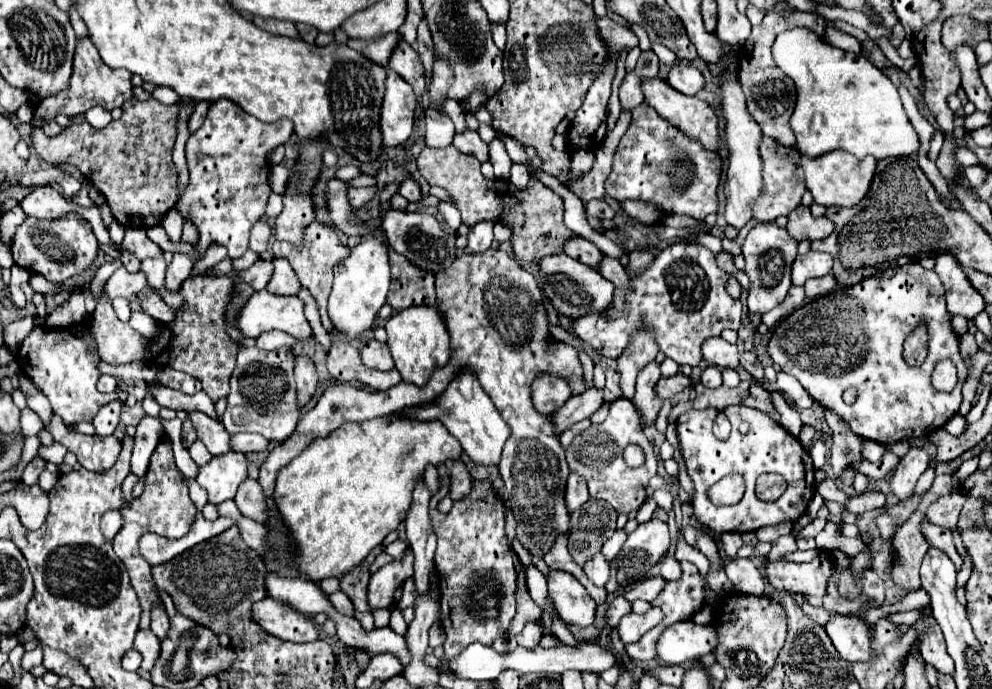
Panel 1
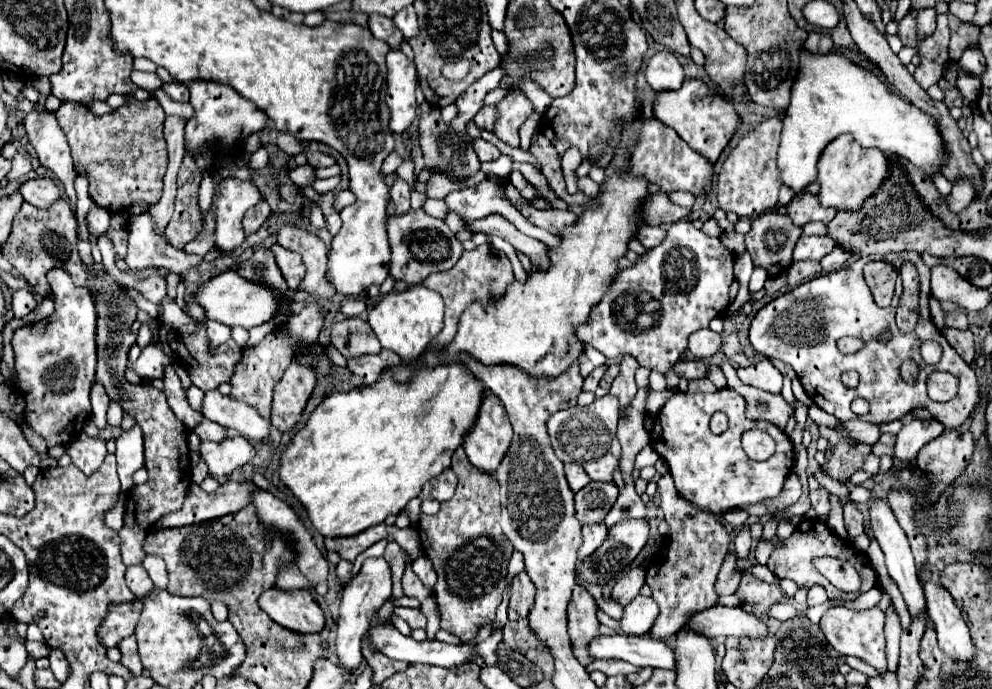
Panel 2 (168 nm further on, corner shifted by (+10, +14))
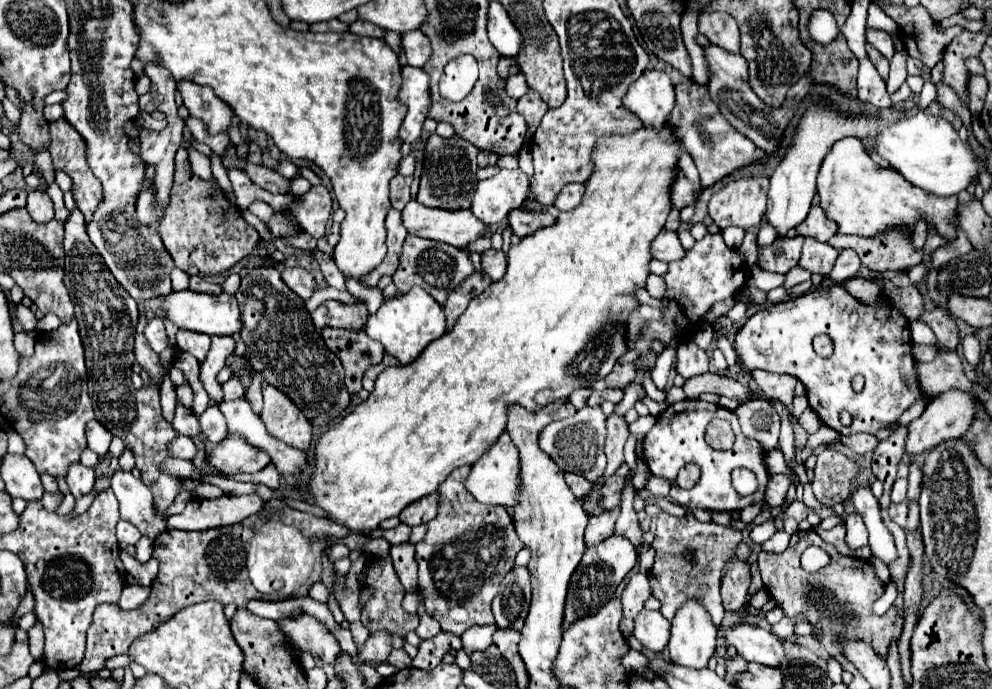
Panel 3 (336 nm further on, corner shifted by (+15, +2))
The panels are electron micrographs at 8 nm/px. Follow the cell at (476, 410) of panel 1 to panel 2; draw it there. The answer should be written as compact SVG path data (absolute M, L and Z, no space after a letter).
M485 390L477 420L463 440L469 462L483 472L497 470L501 456L505 456L505 448L509 448L511 436L513 430L501 400Z

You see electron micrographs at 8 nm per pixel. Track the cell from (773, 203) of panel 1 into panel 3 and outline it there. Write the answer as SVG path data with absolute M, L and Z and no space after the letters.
M740 178L712 196L708 204L708 214L720 230L728 226L754 228L764 218L766 196L768 178Z

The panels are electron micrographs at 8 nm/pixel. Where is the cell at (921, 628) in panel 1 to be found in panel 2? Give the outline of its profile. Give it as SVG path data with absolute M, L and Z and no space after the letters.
M875 498L875 500L871 502L871 528L875 528L875 538L877 538L883 554L885 554L887 570L889 570L891 578L895 580L895 584L899 586L911 618L917 618L917 616L921 616L921 614L927 614L927 604L925 604L921 580L919 580L919 576L917 576L917 566L915 566L913 554L911 554L911 548L909 548L909 540L907 540L905 532L899 528L899 522L895 520L891 506L889 506L887 502L879 500L879 498Z

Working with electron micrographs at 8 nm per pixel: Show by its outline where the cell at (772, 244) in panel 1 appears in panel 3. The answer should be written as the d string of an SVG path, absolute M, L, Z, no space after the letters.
M802 236L774 240L772 246L760 248L758 266L764 268L764 270L768 270L768 272L786 274L790 268L794 268L798 264L802 242L804 242Z

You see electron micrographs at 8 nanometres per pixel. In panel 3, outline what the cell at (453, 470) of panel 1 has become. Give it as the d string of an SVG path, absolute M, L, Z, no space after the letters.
M436 492L424 496L412 504L408 504L400 512L400 522L408 526L416 526L422 523L428 523L436 516Z

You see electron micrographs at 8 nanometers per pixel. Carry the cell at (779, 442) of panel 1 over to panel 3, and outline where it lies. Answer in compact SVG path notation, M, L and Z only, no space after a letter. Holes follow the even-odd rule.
M684 400L684 402L676 402L672 406L668 406L658 418L656 418L656 424L652 426L652 430L644 436L644 460L646 460L646 466L650 468L650 472L654 476L662 476L666 480L676 480L678 476L678 470L688 464L688 462L696 462L702 470L702 476L698 480L698 484L690 490L682 490L682 488L672 488L670 490L670 498L674 502L678 502L680 506L686 506L688 510L692 508L704 508L704 510L718 510L718 512L732 512L732 510L742 510L744 506L752 504L752 502L758 502L758 500L764 500L764 490L766 490L766 482L768 482L768 472L766 472L766 466L764 466L764 460L762 460L762 450L760 450L760 444L756 440L750 440L742 434L740 430L740 424L738 424L738 418L734 416L734 412L722 408L722 406L716 406L716 404L708 404L708 402L702 402L702 400ZM714 418L722 418L722 420L728 420L732 424L732 430L736 434L736 442L734 442L734 448L732 450L726 450L726 452L720 452L720 450L714 450L710 448L706 442L704 442L704 430L708 426L710 420ZM736 466L744 466L748 470L752 470L758 478L758 490L750 496L740 496L734 486L732 486L732 478L730 478L730 472L732 468Z

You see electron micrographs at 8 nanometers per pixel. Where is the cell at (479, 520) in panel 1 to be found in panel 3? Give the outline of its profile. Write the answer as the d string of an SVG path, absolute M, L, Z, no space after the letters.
M470 466L456 468L438 488L438 516L426 524L426 536L416 544L418 588L424 596L426 612L436 618L444 632L462 636L476 624L492 624L492 600L500 580L514 566L518 550L524 546L514 530L506 508L488 508L474 500L464 488Z

